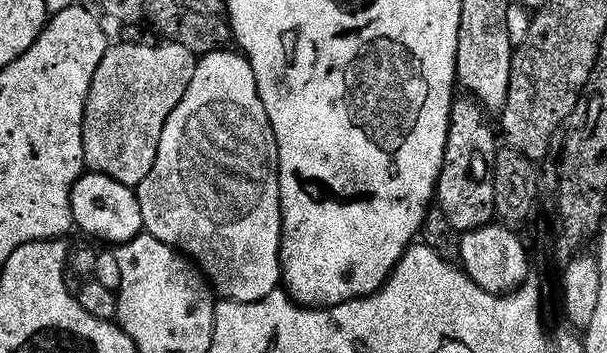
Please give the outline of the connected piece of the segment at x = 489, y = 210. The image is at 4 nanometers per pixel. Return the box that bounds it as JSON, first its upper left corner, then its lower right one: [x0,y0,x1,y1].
[436,98,500,234]

